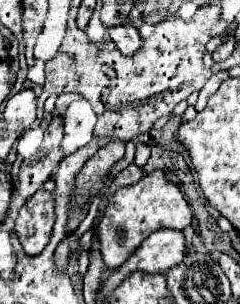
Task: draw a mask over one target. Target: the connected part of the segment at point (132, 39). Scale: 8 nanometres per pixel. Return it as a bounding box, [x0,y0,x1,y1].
[109,27,141,57]

